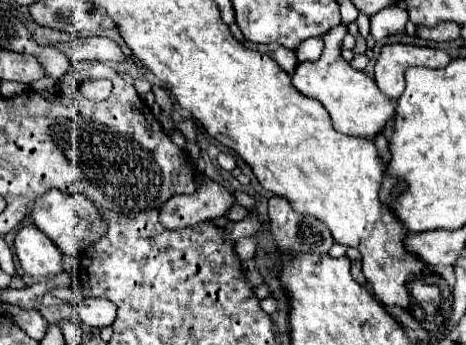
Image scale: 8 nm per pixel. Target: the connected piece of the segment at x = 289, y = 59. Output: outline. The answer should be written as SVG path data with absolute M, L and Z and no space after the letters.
M248 42L246 46L248 46L250 50L268 54L268 56L270 56L282 70L286 70L288 74L292 74L292 70L296 70L296 66L298 66L296 52L294 52L294 50L284 50L284 46L262 46L262 44L252 44L252 42Z

